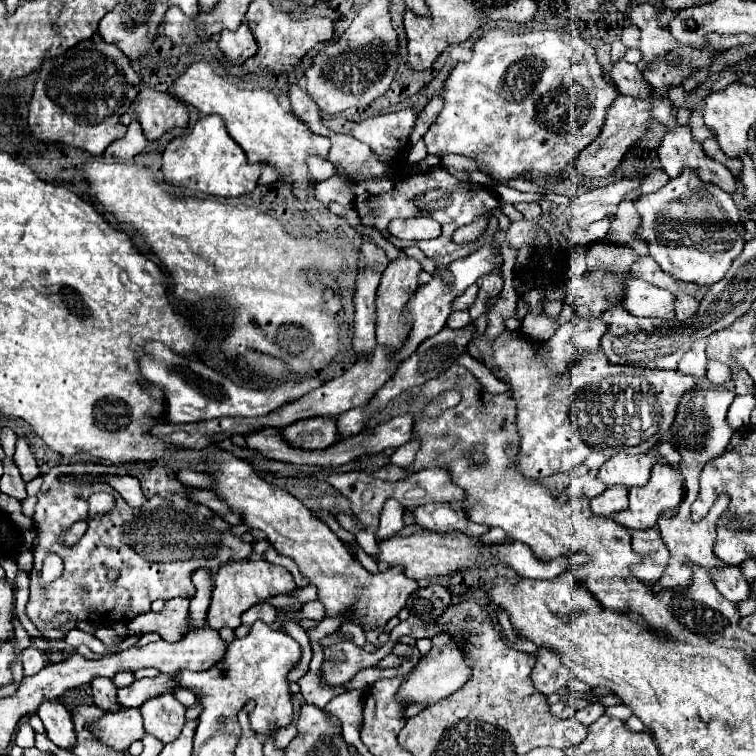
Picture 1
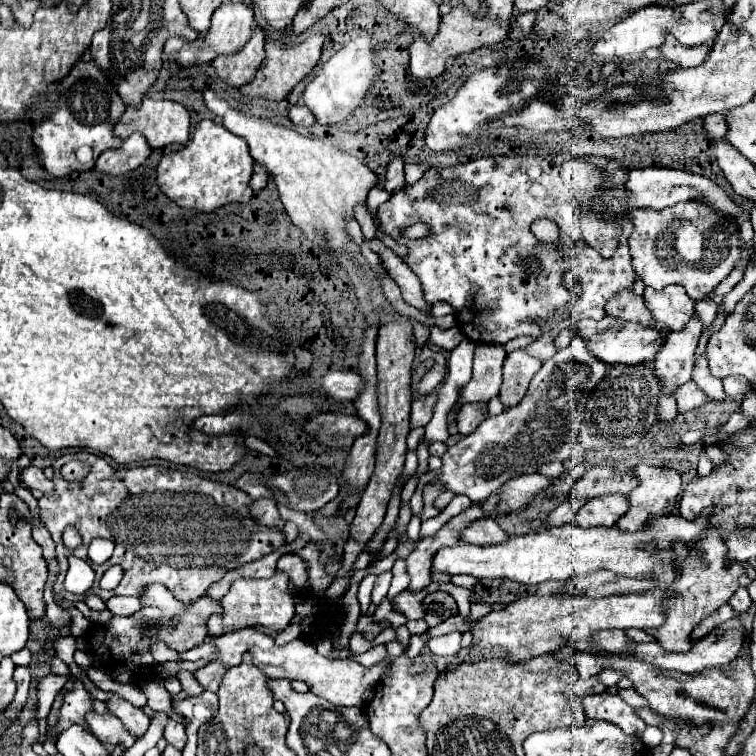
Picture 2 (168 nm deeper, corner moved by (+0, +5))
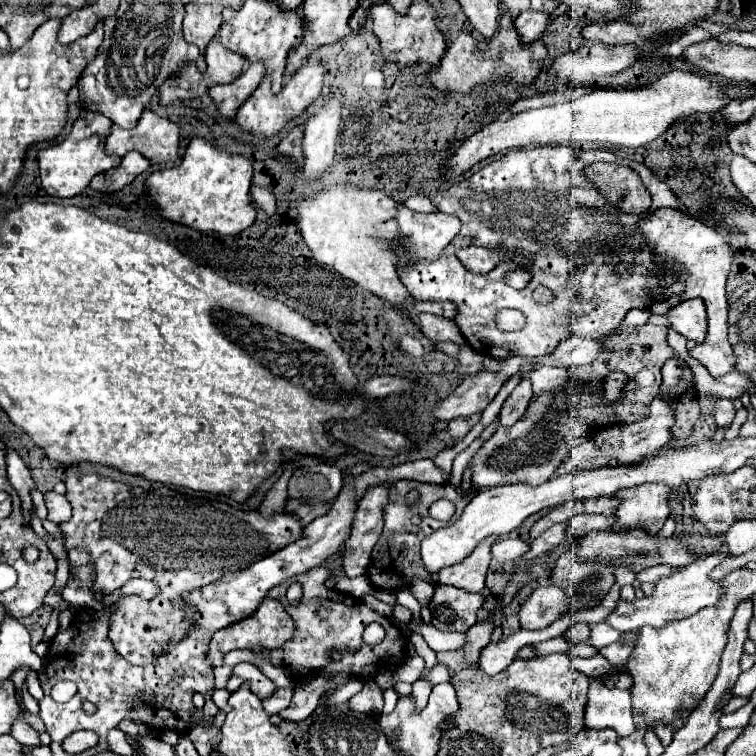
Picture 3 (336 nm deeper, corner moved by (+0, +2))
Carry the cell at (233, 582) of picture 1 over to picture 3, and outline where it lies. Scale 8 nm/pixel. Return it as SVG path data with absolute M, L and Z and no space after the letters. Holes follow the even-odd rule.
M265 598L263 604L259 606L259 610L251 618L245 618L245 620L233 624L233 628L225 628L225 630L219 630L219 632L213 634L209 650L207 650L207 662L209 662L211 668L217 668L217 666L223 664L223 656L231 650L251 650L251 648L257 648L257 646L269 648L269 650L279 648L293 638L293 632L295 632L293 618L285 612L281 602Z

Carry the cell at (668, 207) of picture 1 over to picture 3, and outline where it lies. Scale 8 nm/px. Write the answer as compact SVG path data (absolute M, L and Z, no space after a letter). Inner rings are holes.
M659 208L649 216L643 216L637 226L641 234L655 244L655 260L669 262L671 270L681 270L685 280L685 296L703 298L707 304L709 316L709 330L703 344L695 346L689 354L699 360L715 380L721 380L725 374L737 370L735 354L727 340L727 296L725 284L733 262L733 250L727 244L725 234L719 234L713 226L703 224L701 220L693 218L687 212L679 212L673 208Z

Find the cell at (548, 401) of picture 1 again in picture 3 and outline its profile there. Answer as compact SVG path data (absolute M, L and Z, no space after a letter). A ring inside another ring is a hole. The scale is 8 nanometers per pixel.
M719 400L715 406L715 422L717 428L727 428L735 418L735 408L731 400Z

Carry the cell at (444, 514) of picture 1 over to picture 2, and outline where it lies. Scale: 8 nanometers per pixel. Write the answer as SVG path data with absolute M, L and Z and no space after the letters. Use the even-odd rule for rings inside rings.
M483 517L465 527L465 531L461 531L461 539L473 545L495 545L499 541L505 541L507 533L503 533L491 517Z

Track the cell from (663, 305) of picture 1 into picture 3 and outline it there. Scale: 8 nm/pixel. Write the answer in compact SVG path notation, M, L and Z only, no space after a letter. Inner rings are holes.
M685 300L679 306L671 308L667 320L673 330L683 334L685 338L701 344L707 334L707 312L703 300Z

